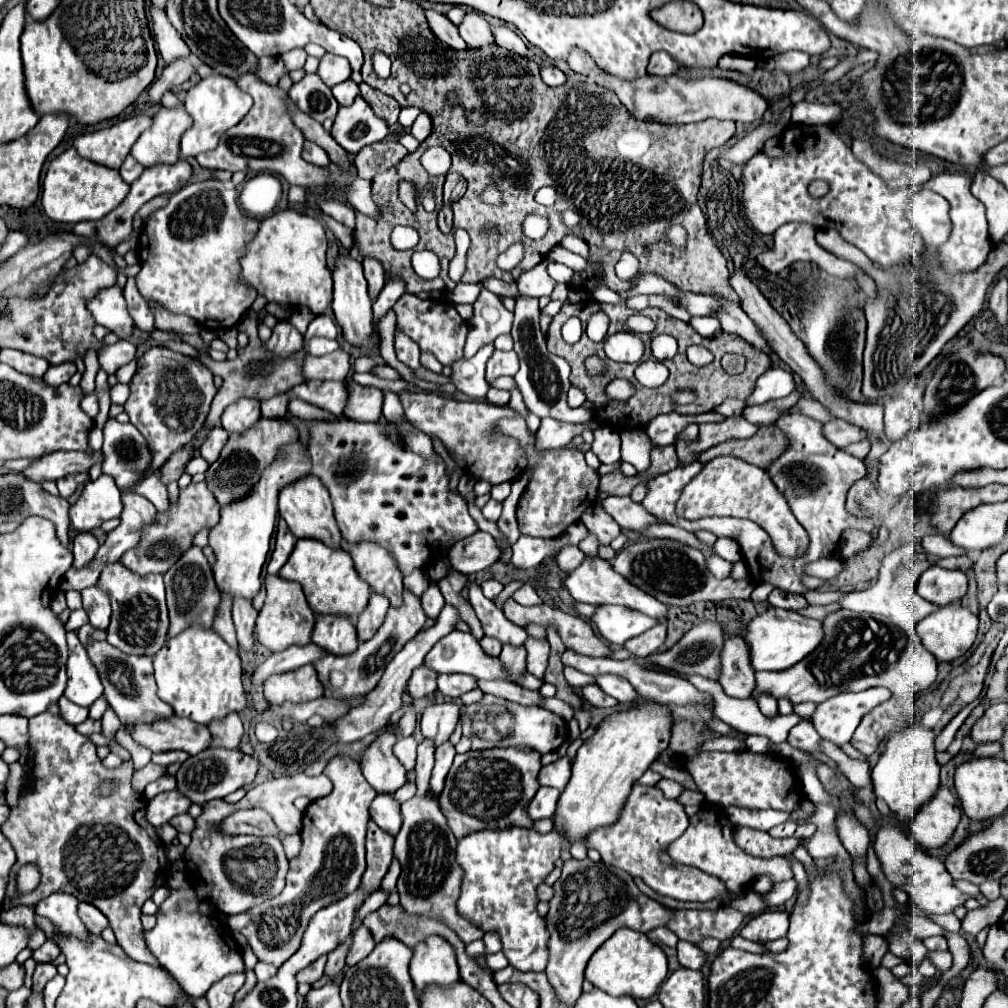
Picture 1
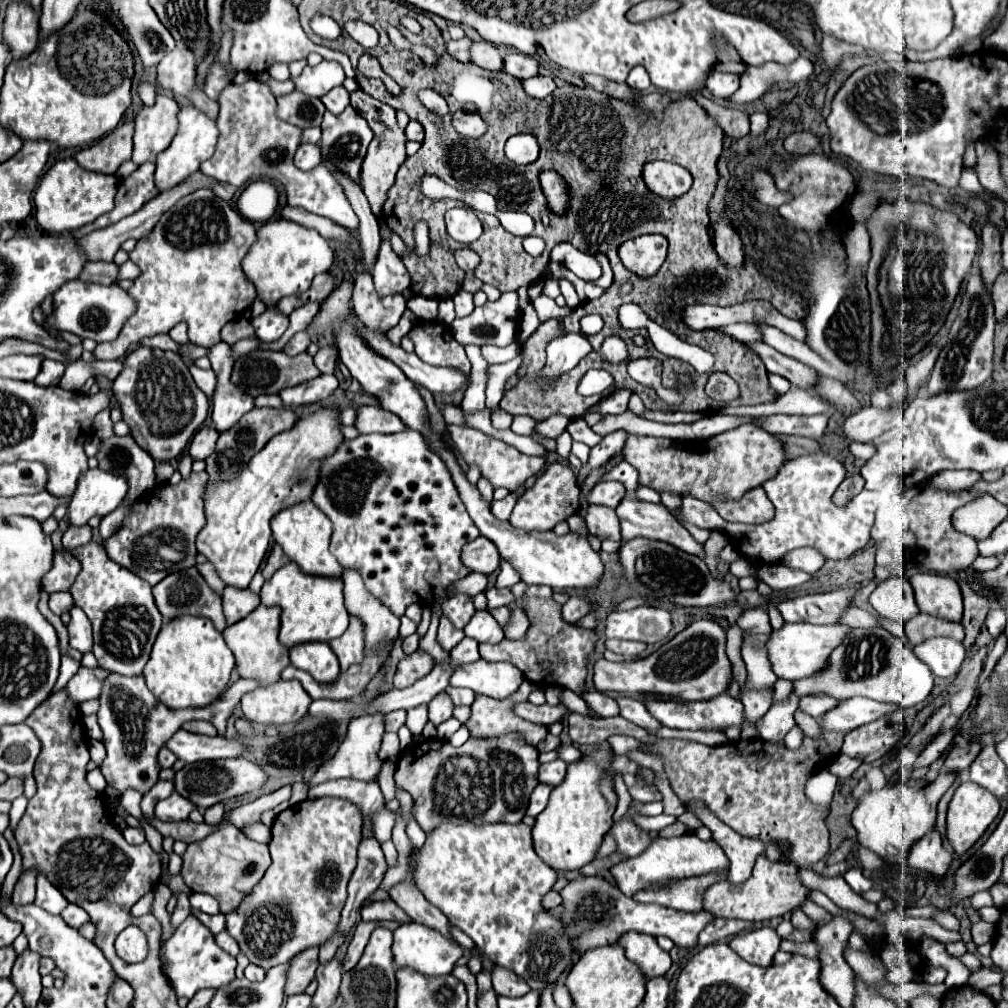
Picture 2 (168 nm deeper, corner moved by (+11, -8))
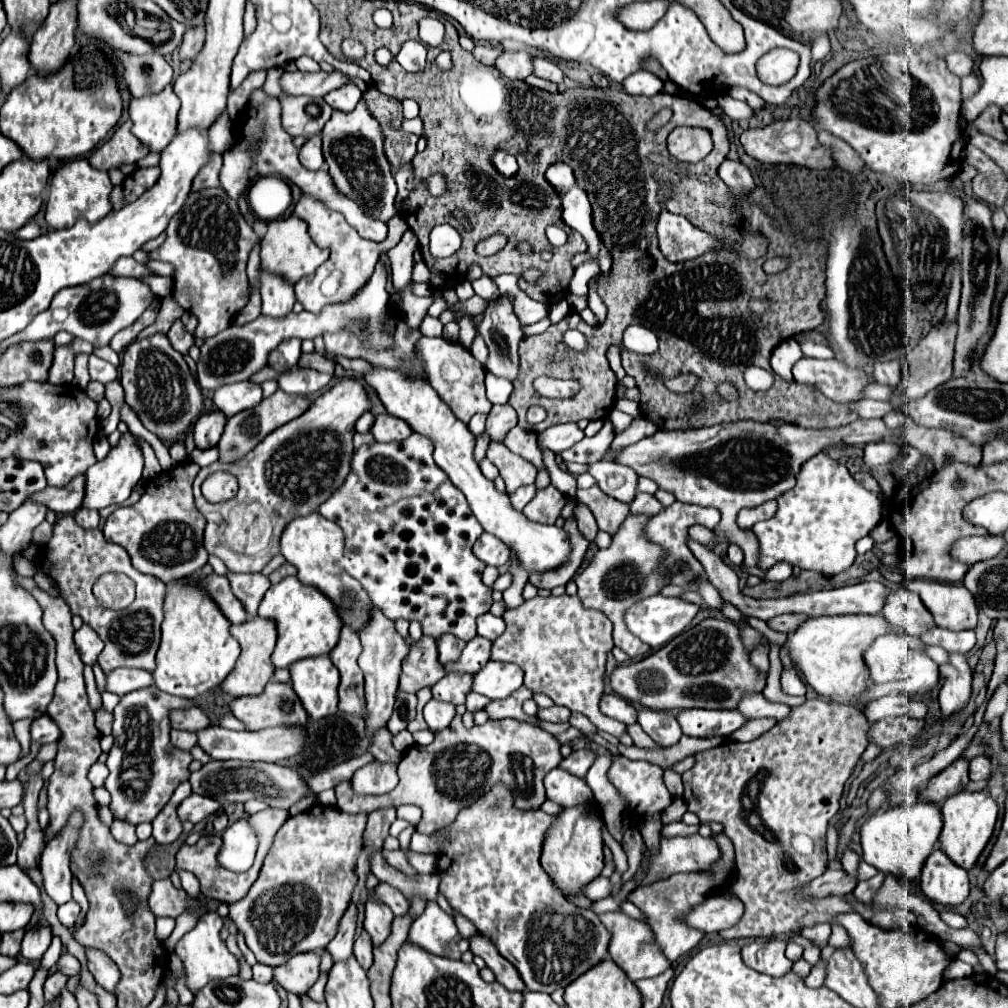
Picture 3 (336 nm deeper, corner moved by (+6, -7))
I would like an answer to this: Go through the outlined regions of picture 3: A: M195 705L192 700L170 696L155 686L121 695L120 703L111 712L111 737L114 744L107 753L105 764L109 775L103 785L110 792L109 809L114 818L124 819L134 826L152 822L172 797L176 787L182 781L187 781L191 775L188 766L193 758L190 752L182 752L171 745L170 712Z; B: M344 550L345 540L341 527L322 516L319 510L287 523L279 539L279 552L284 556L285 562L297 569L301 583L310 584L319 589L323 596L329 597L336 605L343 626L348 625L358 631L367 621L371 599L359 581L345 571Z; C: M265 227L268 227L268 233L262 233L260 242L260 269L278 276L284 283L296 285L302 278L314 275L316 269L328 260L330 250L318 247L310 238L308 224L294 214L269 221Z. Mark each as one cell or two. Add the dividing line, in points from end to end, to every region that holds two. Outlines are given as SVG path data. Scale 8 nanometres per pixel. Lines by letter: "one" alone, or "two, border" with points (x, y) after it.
A: one
B: one
C: one

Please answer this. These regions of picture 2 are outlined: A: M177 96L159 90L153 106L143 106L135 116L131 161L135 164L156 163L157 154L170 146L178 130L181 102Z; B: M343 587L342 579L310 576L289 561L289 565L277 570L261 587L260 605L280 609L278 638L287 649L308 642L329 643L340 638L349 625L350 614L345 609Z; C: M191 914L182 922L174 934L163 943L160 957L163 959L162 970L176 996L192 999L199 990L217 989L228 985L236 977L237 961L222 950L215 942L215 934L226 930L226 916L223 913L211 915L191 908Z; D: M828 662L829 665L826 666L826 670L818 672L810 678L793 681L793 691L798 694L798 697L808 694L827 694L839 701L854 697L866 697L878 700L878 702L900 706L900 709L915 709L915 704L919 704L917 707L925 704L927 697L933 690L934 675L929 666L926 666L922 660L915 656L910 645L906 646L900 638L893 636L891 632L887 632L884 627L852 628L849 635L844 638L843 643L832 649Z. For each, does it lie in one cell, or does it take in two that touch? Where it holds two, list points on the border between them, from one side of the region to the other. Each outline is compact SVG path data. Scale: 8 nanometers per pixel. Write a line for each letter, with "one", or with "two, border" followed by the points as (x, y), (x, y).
A: one
B: one
C: two, border (190, 915), (196, 917), (214, 934)
D: one

